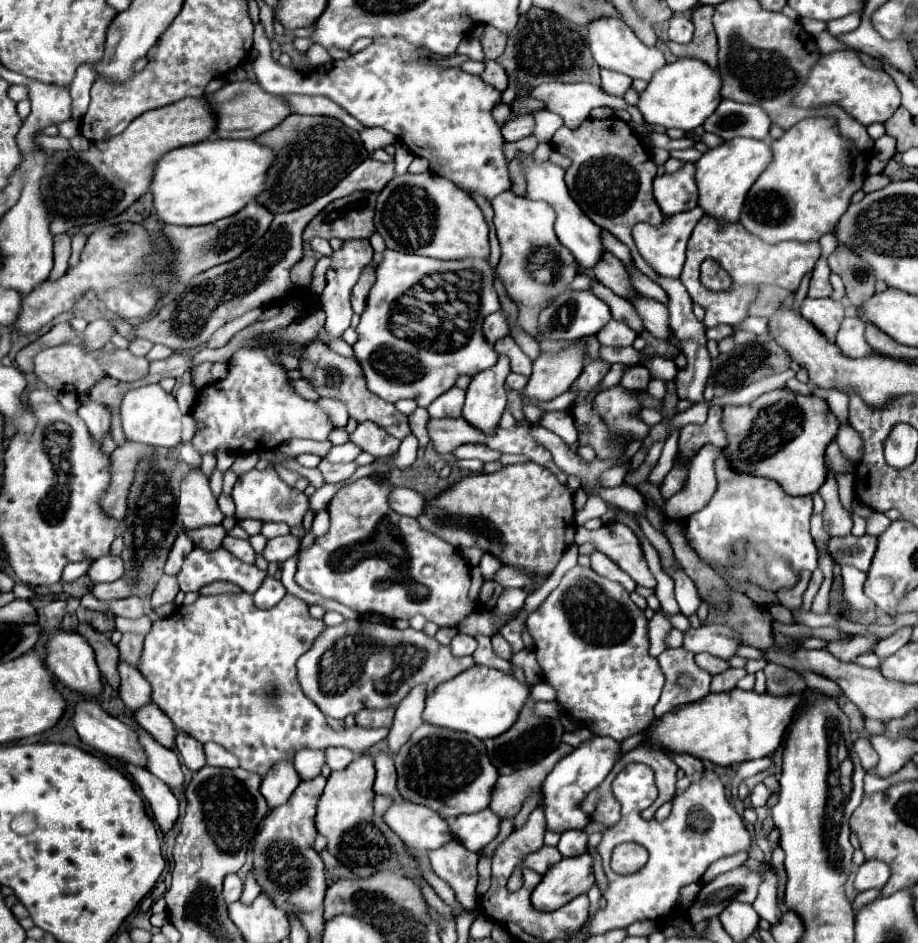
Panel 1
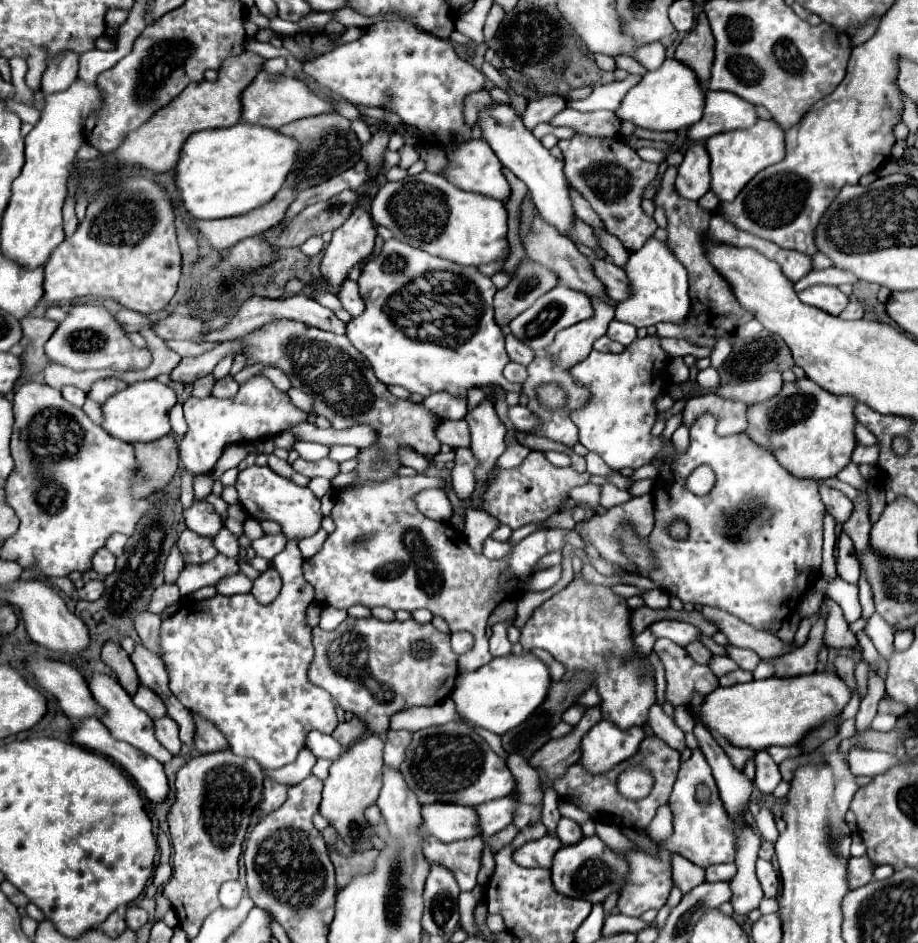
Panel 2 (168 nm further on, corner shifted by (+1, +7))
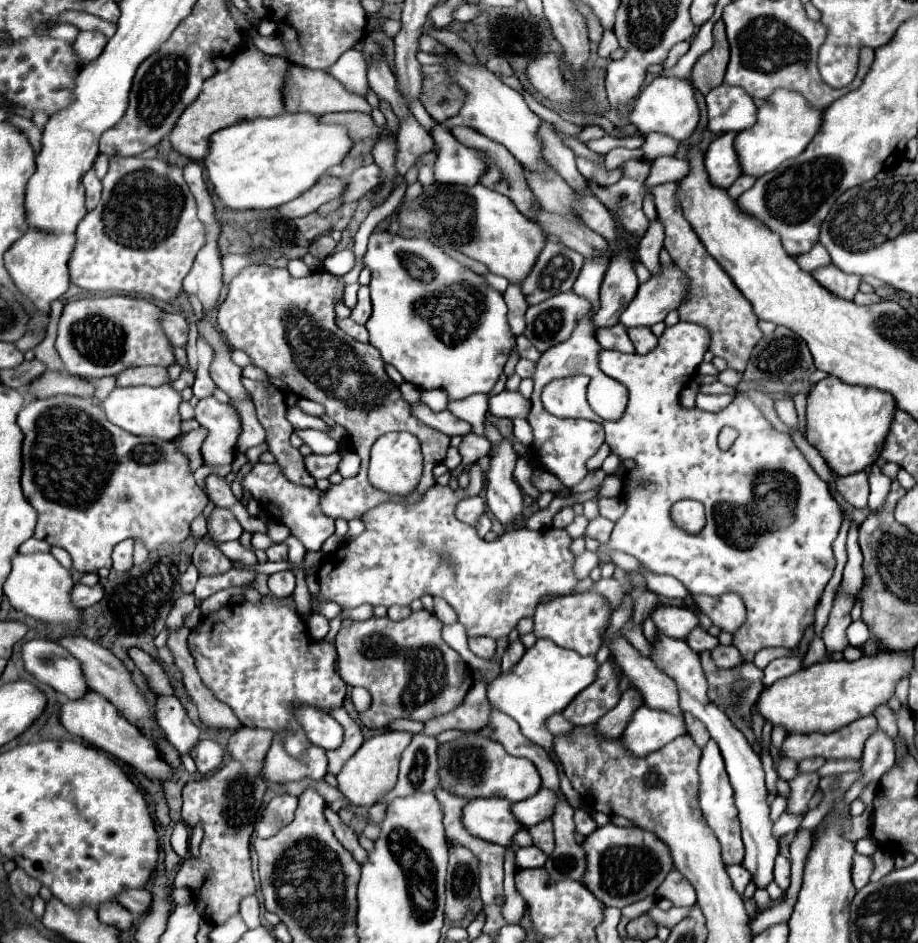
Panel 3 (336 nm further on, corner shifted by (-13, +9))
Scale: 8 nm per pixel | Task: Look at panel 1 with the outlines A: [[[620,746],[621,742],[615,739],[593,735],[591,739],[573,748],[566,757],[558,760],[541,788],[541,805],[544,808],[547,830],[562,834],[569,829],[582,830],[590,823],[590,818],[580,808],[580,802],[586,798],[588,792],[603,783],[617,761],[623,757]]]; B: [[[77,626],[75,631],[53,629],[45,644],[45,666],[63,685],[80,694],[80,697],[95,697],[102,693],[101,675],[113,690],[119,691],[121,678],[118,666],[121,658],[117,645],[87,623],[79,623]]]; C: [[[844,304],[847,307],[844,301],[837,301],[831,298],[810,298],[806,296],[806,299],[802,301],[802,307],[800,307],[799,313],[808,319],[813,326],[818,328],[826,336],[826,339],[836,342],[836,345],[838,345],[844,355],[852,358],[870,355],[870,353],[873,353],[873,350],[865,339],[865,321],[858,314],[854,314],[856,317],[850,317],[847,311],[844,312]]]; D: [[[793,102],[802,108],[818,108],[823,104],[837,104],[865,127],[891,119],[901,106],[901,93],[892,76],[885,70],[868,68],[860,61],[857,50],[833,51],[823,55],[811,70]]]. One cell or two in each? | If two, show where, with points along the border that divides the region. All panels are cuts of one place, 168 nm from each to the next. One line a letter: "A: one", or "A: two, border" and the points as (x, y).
A: one
B: two, border (77, 629), (93, 649), (96, 664), (101, 674)
C: two, border (847, 314), (839, 324), (834, 337), (835, 341)
D: one

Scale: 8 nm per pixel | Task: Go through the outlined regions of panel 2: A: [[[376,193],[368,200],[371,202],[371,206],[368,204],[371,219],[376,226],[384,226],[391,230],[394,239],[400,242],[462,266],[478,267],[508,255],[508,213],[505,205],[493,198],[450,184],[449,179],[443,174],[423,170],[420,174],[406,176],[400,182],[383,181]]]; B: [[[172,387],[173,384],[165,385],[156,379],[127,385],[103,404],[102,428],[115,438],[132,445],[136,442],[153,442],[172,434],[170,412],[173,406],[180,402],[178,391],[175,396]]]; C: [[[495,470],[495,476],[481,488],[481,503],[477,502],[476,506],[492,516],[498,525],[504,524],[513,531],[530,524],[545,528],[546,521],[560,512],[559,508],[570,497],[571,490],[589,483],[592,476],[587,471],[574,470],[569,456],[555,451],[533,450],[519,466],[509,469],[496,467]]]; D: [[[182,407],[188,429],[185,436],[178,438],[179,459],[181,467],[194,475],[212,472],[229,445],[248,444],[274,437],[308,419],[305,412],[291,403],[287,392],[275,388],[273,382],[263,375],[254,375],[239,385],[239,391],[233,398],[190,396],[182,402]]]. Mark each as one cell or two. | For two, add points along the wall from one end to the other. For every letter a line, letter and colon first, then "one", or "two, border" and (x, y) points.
A: one
B: one
C: two, border (544, 452), (543, 454), (553, 464), (557, 466), (570, 465)
D: one

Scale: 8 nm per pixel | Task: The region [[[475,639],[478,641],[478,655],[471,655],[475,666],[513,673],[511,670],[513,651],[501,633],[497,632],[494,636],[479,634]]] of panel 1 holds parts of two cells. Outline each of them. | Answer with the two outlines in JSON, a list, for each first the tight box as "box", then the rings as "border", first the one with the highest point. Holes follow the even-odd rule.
[{"box":[491,632,513,661],"border":[[[497,632],[494,636],[491,636],[491,647],[493,647],[494,654],[498,657],[505,661],[511,661],[513,656],[512,648],[501,633]]]},{"box":[471,634,512,674],"border":[[[479,634],[475,636],[478,641],[478,655],[471,655],[475,666],[485,666],[496,670],[505,671],[512,674],[511,661],[505,661],[494,654],[493,647],[491,647],[491,636]]]}]

